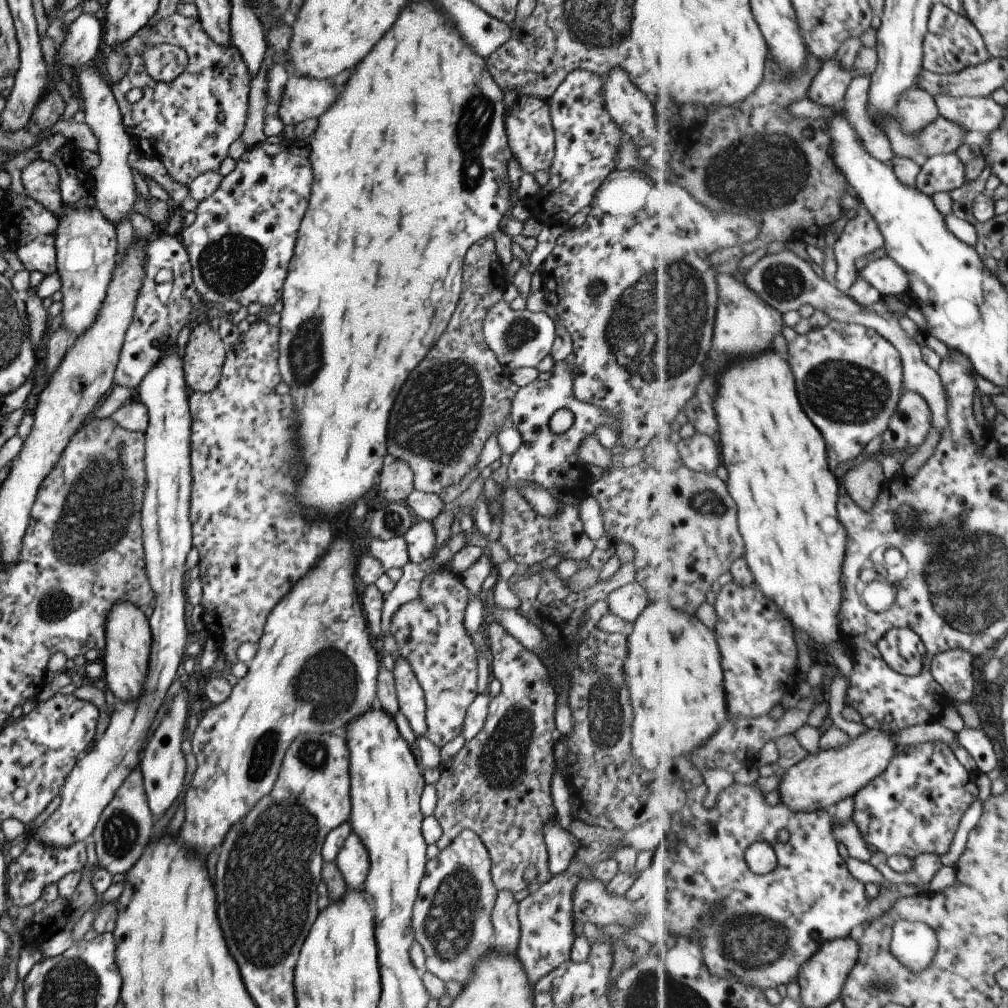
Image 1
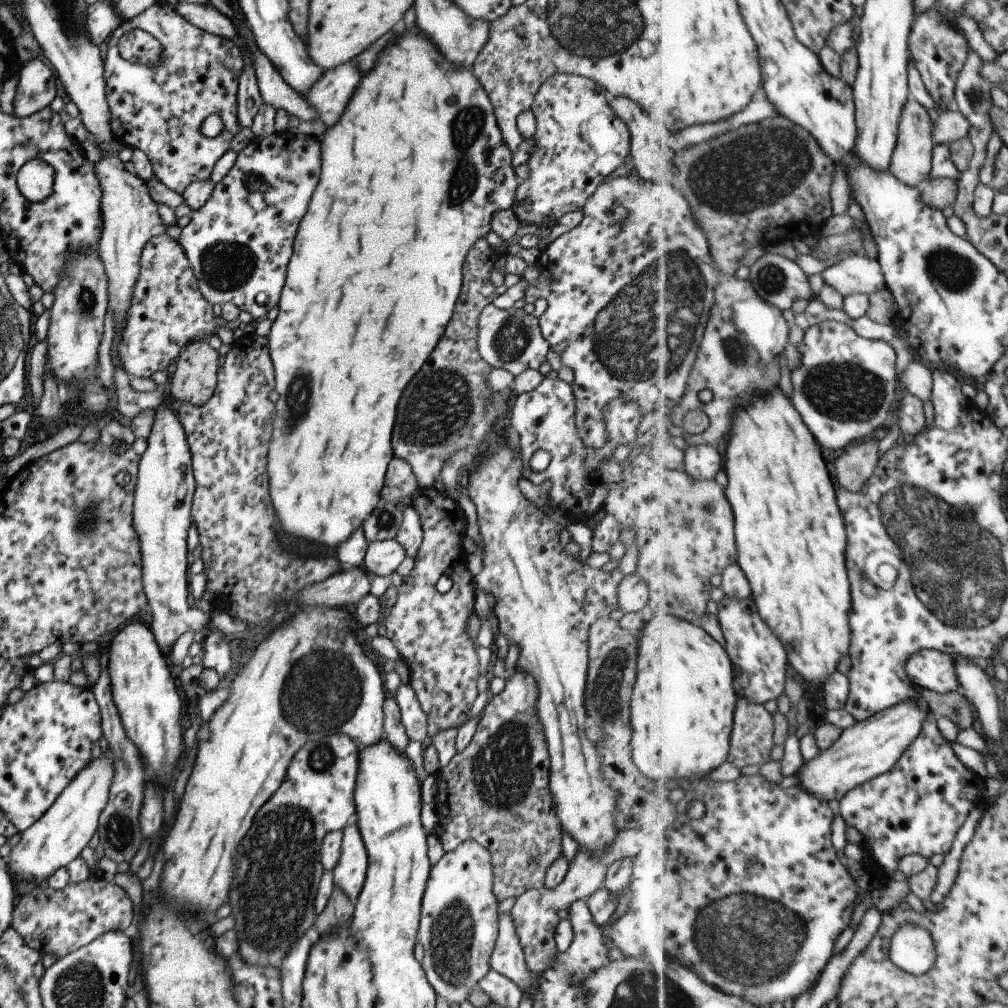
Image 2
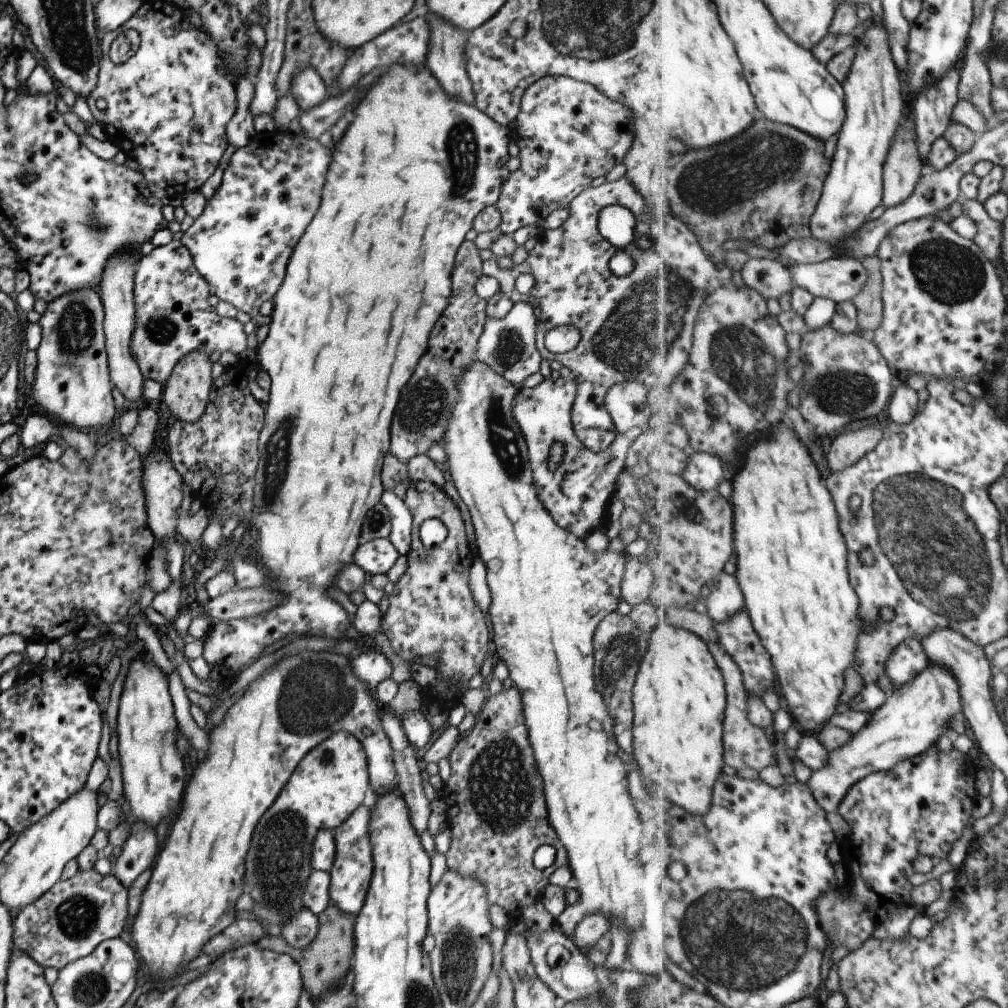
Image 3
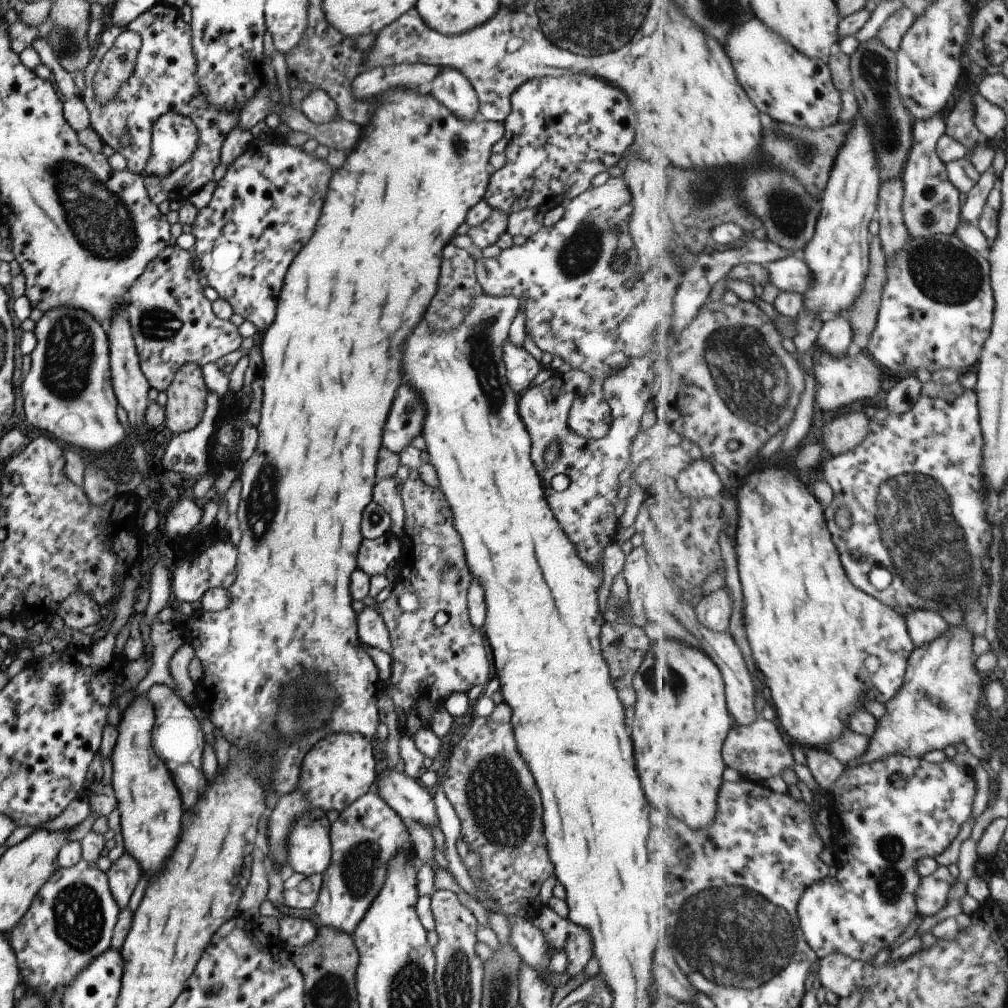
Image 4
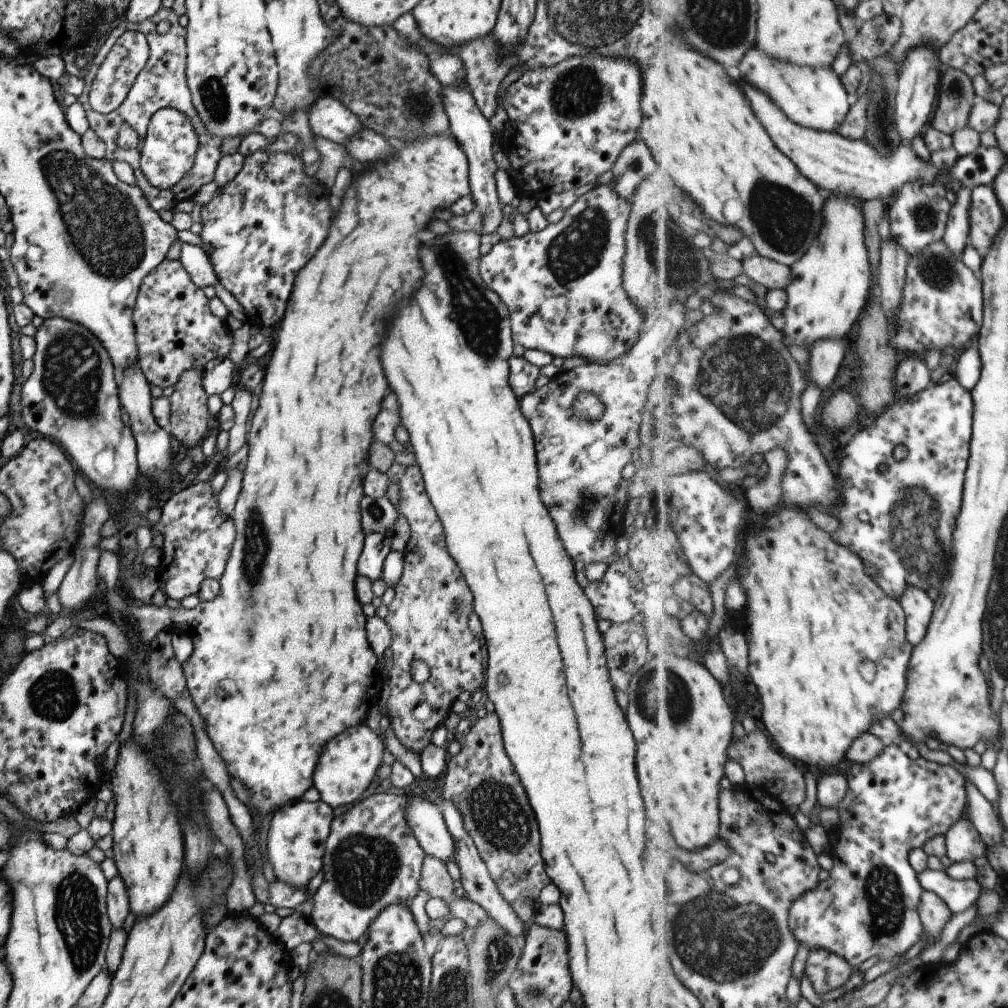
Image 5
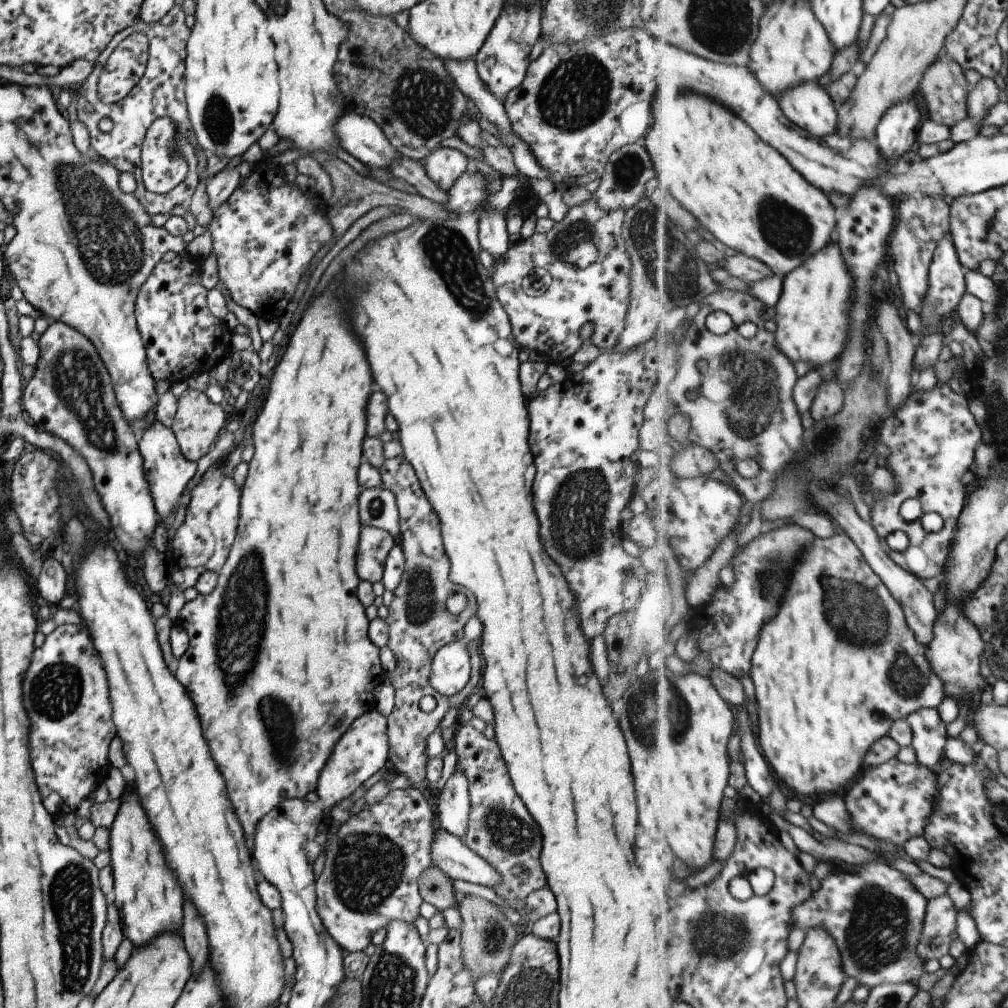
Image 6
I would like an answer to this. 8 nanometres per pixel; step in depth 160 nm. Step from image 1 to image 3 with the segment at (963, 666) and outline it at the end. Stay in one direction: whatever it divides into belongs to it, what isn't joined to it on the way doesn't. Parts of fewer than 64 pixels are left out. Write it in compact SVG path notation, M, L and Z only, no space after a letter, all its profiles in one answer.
M909 636L895 648L884 674L889 678L893 688L899 689L920 676L921 672L925 672L929 664L931 661L924 645L917 637Z

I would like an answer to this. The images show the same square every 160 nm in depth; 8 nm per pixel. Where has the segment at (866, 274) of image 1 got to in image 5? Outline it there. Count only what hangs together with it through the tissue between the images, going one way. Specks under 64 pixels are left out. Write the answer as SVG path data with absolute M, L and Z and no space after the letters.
M760 255L747 257L742 260L743 274L753 282L769 289L787 289L792 282L792 268L780 261Z

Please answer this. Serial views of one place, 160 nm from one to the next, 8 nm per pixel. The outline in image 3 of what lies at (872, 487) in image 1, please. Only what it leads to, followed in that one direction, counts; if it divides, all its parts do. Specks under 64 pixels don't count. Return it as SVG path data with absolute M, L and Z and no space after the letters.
M869 427L841 432L833 440L835 442L827 454L829 466L832 472L842 472L877 448L879 442L883 440L883 430Z

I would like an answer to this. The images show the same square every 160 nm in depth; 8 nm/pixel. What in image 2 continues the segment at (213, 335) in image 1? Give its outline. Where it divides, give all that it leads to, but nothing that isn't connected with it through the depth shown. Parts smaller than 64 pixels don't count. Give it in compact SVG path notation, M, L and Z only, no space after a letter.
M207 340L188 342L178 354L169 374L169 396L173 400L203 404L213 394L220 359Z

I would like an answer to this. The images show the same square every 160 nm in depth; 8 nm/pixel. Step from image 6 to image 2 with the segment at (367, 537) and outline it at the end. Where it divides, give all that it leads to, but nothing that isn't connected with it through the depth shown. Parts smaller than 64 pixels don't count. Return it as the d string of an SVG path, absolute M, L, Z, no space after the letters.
M393 539L367 543L363 566L375 576L387 577L403 562L406 554L399 543Z

